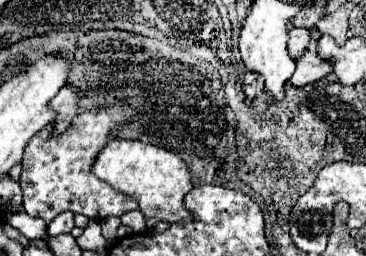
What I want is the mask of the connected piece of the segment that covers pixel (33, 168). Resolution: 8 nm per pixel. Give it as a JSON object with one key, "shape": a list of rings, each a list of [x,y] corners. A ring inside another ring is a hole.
{"shape":[[[116,101],[110,107],[98,107],[96,111],[80,113],[62,135],[50,135],[52,125],[46,125],[42,131],[38,131],[30,139],[30,145],[26,145],[22,159],[20,187],[24,191],[22,207],[26,213],[50,223],[64,211],[82,213],[88,219],[102,221],[106,217],[120,217],[126,211],[138,209],[134,197],[110,189],[110,185],[92,173],[92,163],[98,153],[106,147],[108,141],[114,139],[114,133],[120,131],[124,123],[130,123],[136,117],[138,111],[128,101]]]}

